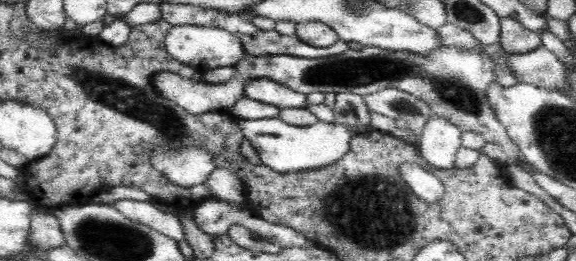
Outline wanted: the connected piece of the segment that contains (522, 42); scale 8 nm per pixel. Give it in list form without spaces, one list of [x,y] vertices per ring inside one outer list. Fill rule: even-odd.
[[[503,17],[500,27],[499,43],[507,53],[526,53],[542,45],[539,34],[525,28],[514,18]]]

